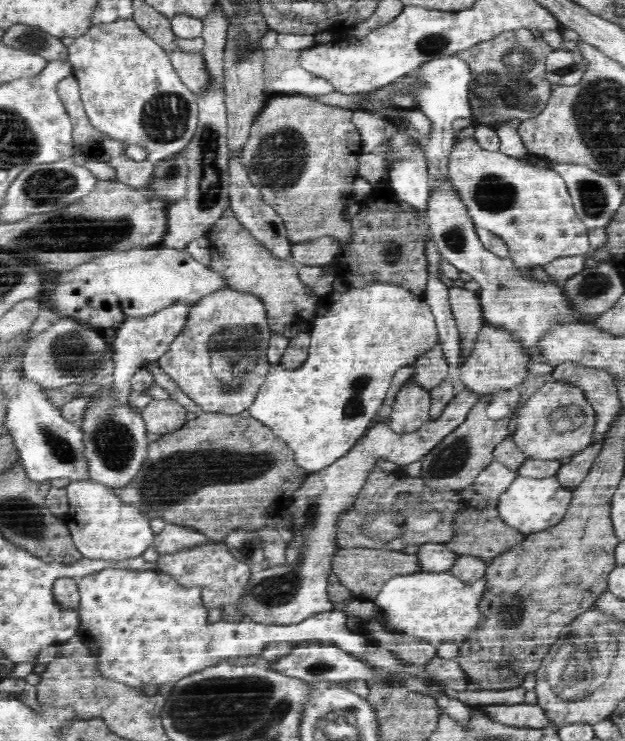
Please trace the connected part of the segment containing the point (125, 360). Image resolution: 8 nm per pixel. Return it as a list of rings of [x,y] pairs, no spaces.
[[[175,303],[163,311],[143,318],[128,319],[115,329],[111,343],[114,362],[114,384],[111,389],[112,399],[118,404],[128,404],[128,396],[132,389],[132,378],[138,370],[147,368],[149,363],[156,362],[168,352],[171,342],[184,328],[191,305]]]

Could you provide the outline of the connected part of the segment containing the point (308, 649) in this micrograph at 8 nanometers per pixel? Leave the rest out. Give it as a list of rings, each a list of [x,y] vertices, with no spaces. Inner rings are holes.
[[[320,641],[295,644],[288,655],[274,661],[272,668],[280,668],[280,672],[284,672],[286,676],[300,678],[300,680],[314,680],[314,676],[318,676],[316,680],[336,681],[340,684],[348,679],[371,679],[375,675],[375,672],[369,670],[366,663],[344,651],[338,645]]]

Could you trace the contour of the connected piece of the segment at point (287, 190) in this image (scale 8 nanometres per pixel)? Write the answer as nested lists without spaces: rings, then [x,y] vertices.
[[[277,94],[271,95],[265,102],[264,108],[259,112],[256,120],[251,126],[251,135],[248,136],[247,144],[241,152],[241,163],[245,166],[249,179],[260,191],[263,201],[270,205],[284,221],[284,226],[287,228],[289,240],[294,243],[301,243],[304,241],[316,240],[322,236],[332,236],[339,241],[341,248],[347,245],[352,240],[351,224],[349,224],[350,215],[345,214],[348,200],[350,200],[352,192],[352,182],[359,177],[359,162],[358,157],[361,153],[361,136],[356,129],[356,125],[352,122],[352,117],[355,114],[354,109],[347,109],[337,107],[336,105],[327,105],[312,99],[312,96],[298,95],[298,94]]]

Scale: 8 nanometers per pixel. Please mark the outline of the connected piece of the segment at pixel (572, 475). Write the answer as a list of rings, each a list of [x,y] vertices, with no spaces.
[[[594,442],[582,452],[572,456],[570,462],[562,464],[560,470],[555,474],[559,483],[567,489],[576,488],[586,478],[586,474],[592,468],[599,450],[600,443]]]

